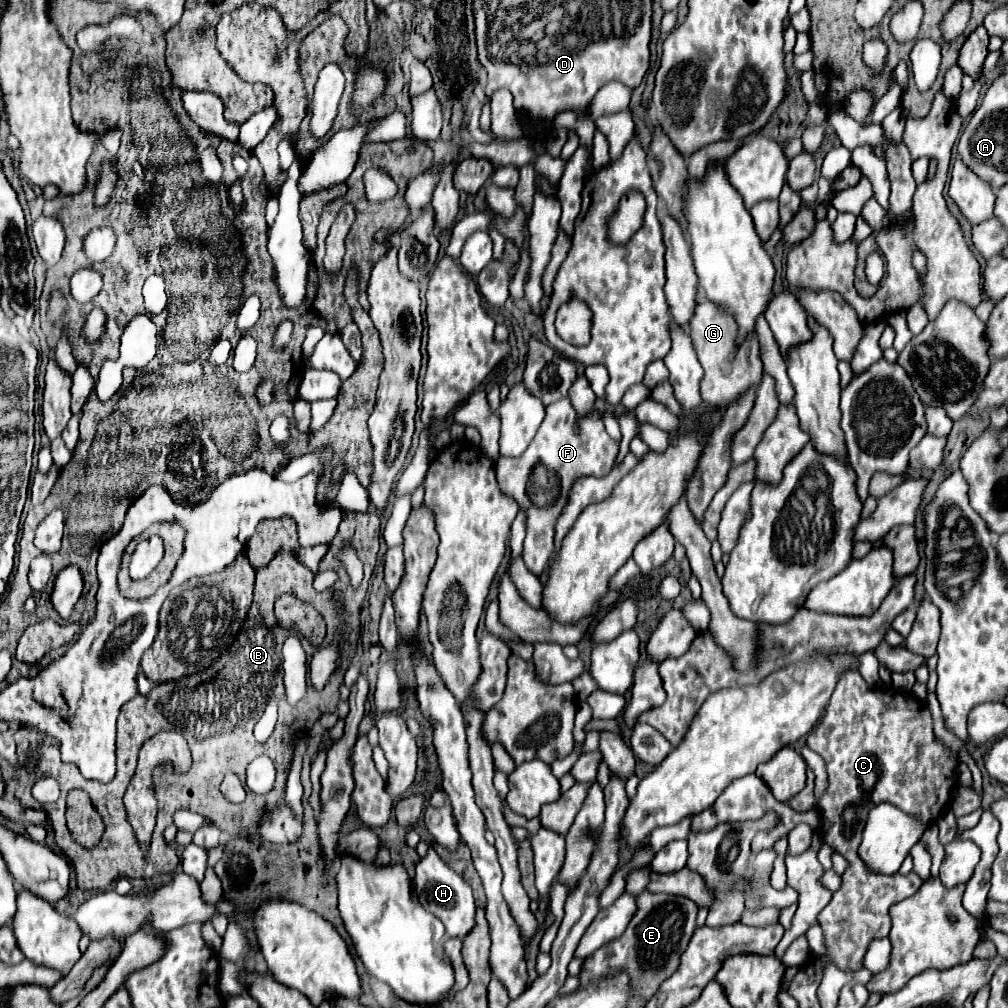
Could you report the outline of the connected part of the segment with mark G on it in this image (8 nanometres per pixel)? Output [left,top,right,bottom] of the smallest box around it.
[691,292,763,406]

